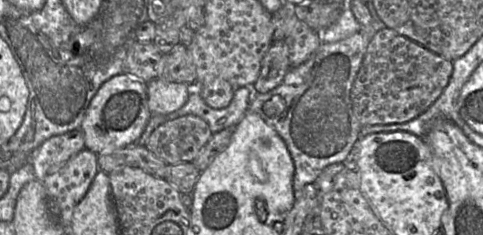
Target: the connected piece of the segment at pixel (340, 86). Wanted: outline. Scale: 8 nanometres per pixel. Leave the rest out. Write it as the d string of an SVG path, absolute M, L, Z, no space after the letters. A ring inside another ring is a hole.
M374 26L361 29L340 41L322 42L317 51L303 64L290 68L281 84L267 93L254 93L249 110L271 126L284 140L294 162L293 191L300 192L306 185L314 183L325 167L341 163L351 153L360 138L361 124L353 113L351 89L361 67L368 45L377 31Z

